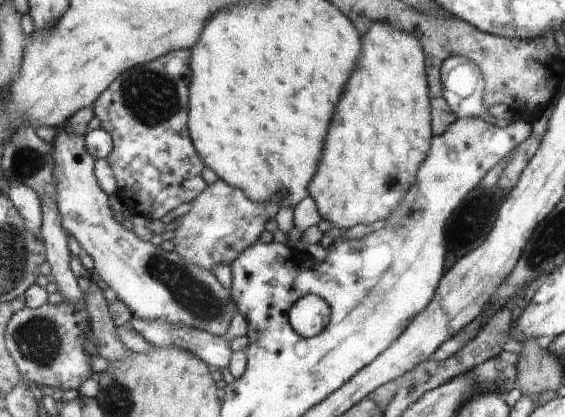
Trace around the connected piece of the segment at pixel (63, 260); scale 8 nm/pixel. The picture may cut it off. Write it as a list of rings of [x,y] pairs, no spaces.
[[[58,202],[44,204],[44,228],[42,236],[49,252],[49,264],[52,268],[51,279],[55,281],[59,290],[68,302],[80,302],[85,294],[78,284],[78,277],[72,268],[72,252],[68,246],[70,238],[67,232]]]

